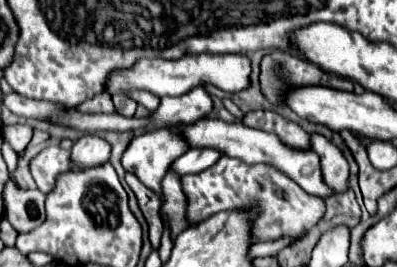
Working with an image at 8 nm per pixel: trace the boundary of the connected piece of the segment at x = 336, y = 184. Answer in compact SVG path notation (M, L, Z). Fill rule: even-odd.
M311 134L311 150L315 150L321 158L321 170L323 170L323 180L327 180L327 186L341 194L349 188L349 164L343 156L343 152L327 140L323 134Z

